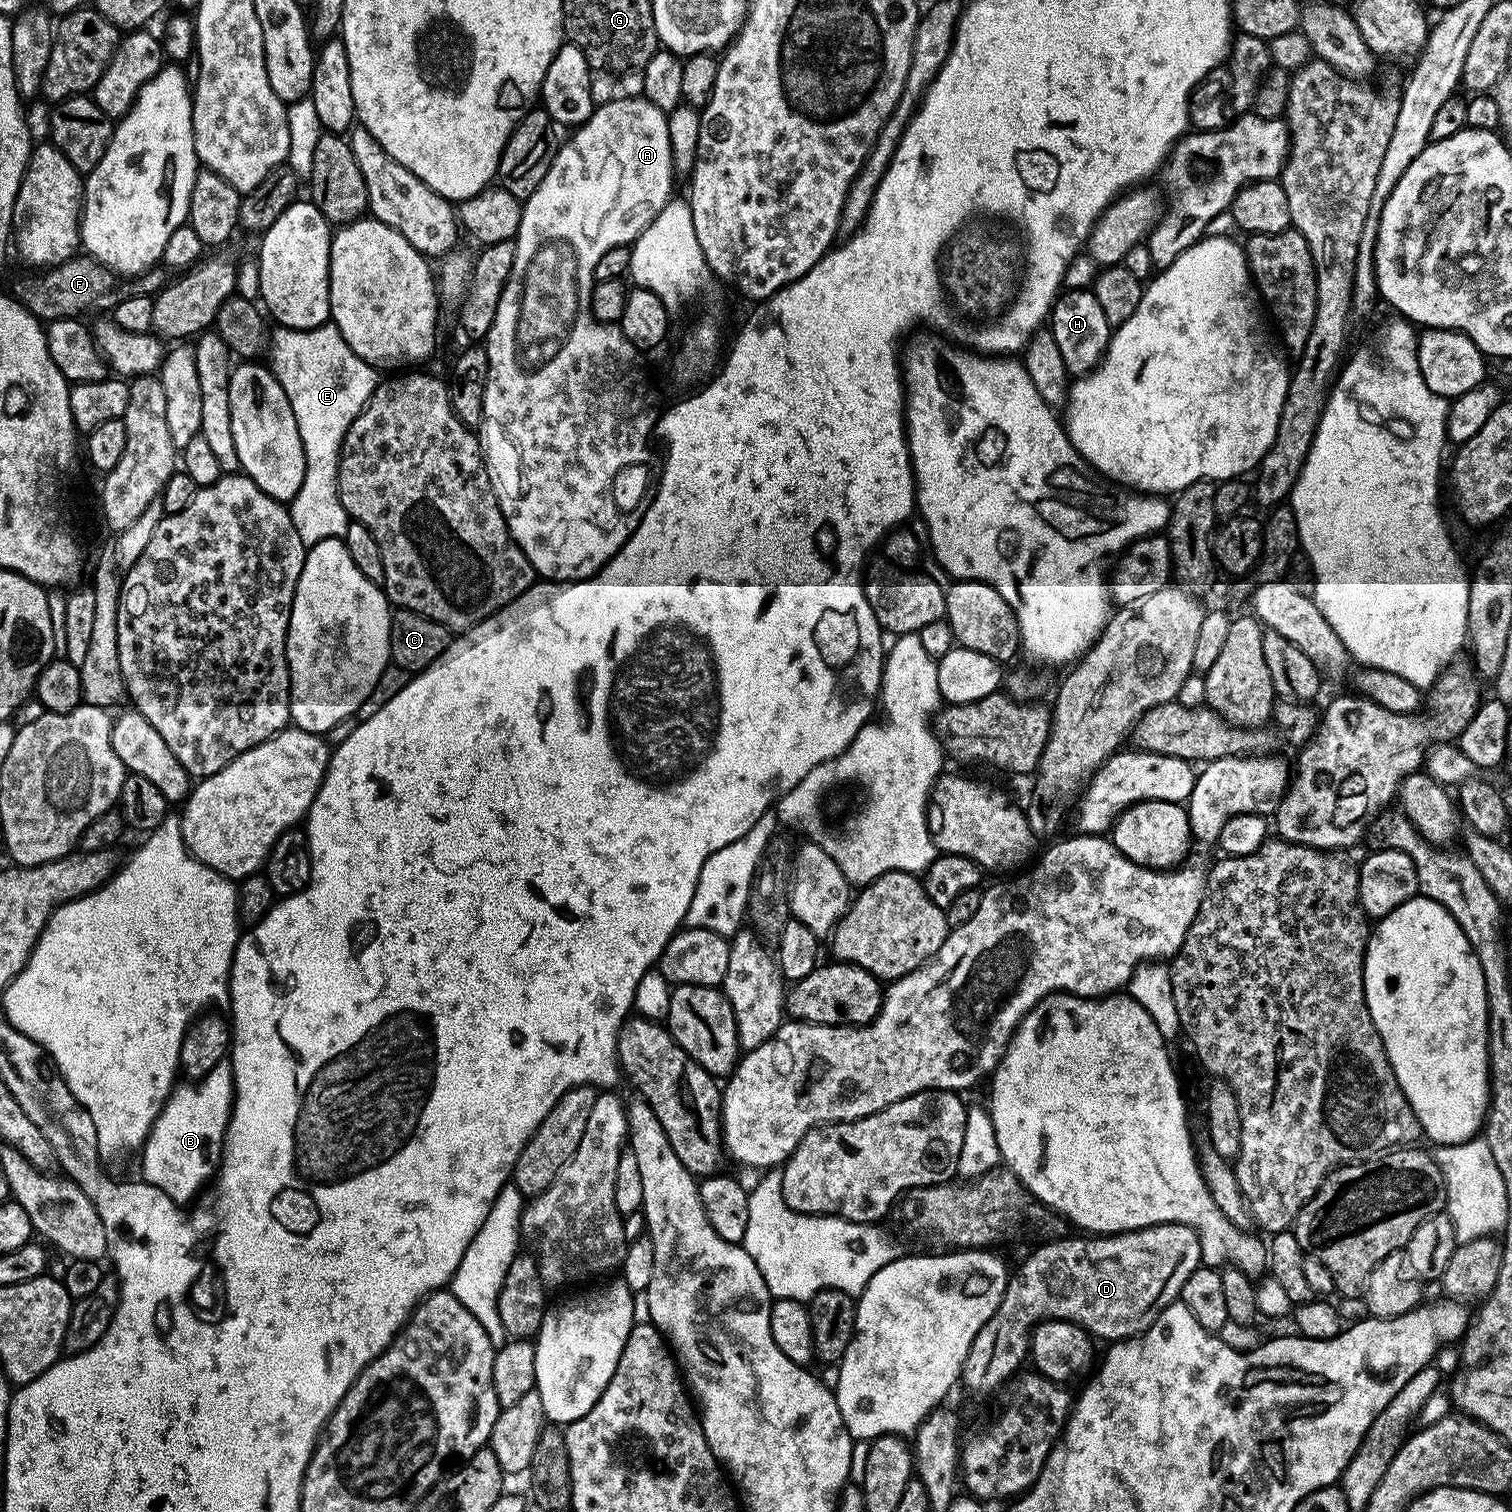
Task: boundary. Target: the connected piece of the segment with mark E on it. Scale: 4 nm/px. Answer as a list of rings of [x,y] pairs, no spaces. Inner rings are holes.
[[[331,322],[304,331],[281,326],[275,330],[270,336],[270,371],[294,410],[298,434],[304,440],[304,457],[310,462],[302,486],[290,502],[290,511],[298,538],[311,546],[326,538],[343,538],[348,529],[350,517],[338,494],[340,447],[354,418],[376,393],[378,372],[350,350]]]

